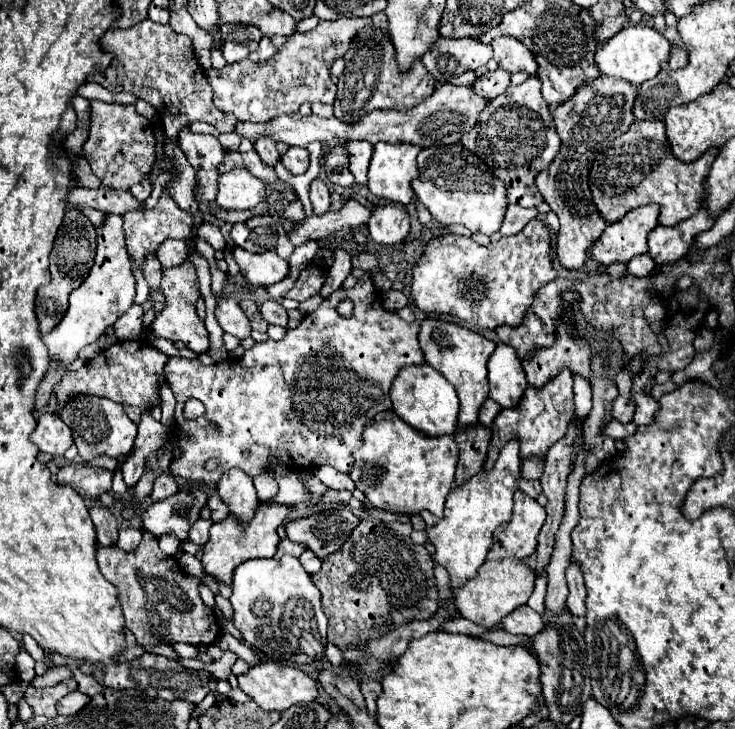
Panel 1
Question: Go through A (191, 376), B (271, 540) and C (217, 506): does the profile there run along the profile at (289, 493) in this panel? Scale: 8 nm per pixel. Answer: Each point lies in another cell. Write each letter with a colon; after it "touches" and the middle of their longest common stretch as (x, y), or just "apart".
A: touches (283, 465)
B: touches (278, 503)
C: apart

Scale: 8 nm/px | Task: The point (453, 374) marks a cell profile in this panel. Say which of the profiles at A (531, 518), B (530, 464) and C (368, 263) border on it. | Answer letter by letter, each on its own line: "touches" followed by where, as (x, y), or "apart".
A: apart
B: apart
C: apart

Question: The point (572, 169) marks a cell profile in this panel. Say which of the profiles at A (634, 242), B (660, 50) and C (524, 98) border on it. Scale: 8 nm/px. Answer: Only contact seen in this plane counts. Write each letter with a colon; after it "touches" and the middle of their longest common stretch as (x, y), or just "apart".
A: touches (597, 238)
B: touches (619, 79)
C: touches (553, 158)

